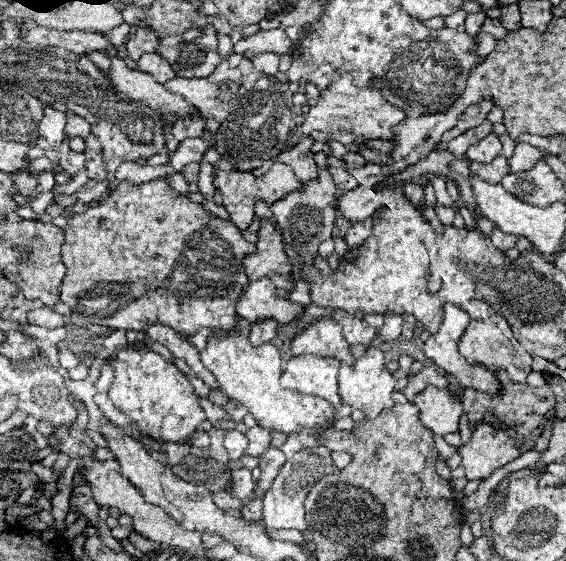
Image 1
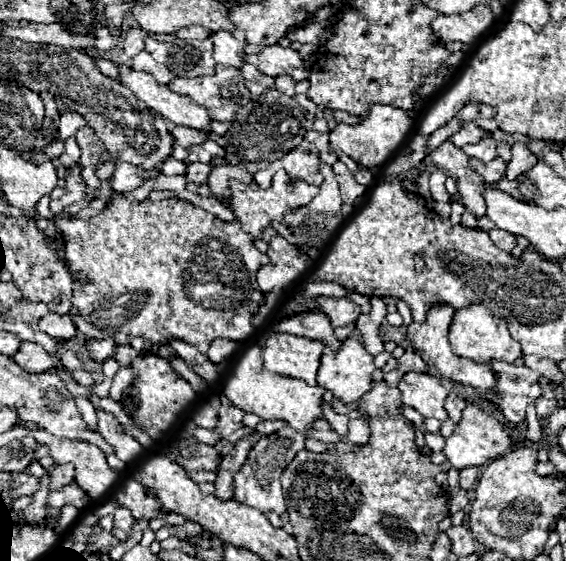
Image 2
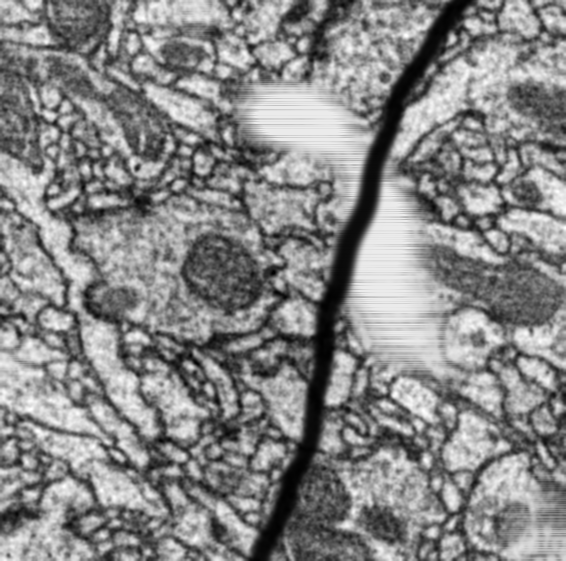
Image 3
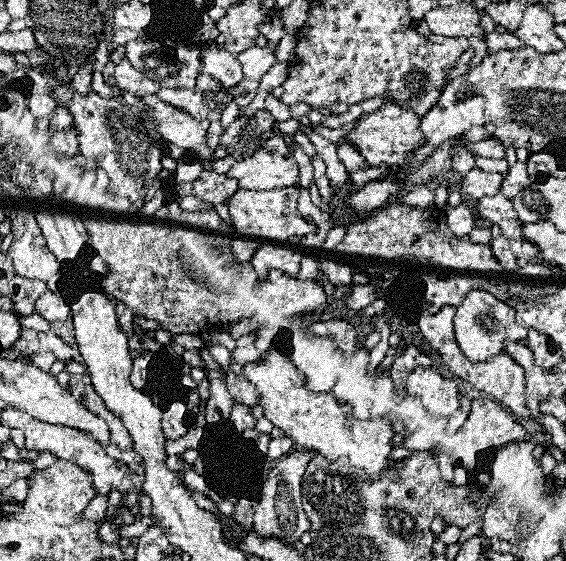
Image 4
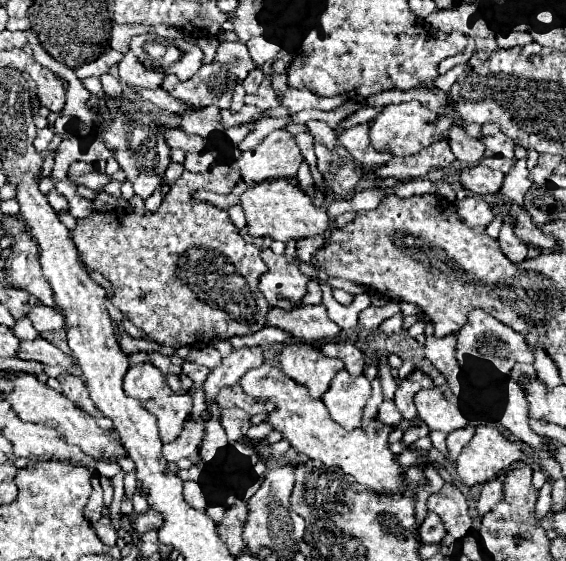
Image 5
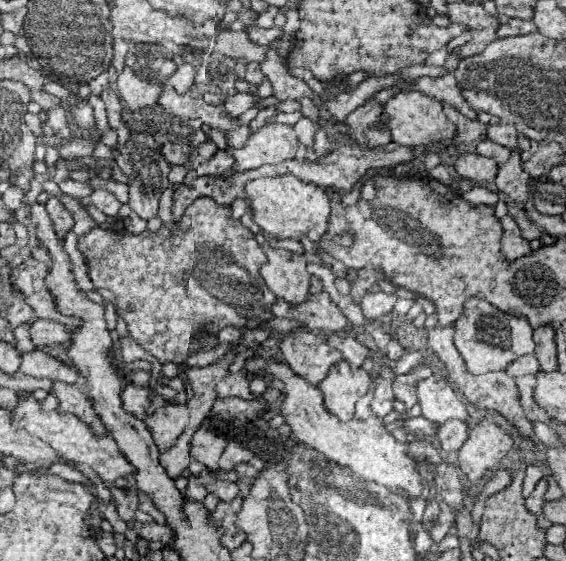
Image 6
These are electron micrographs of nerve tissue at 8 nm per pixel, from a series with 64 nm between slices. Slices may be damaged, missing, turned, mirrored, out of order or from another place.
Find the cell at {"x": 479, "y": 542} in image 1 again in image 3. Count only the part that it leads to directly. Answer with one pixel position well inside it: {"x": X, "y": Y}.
{"x": 453, "y": 544}

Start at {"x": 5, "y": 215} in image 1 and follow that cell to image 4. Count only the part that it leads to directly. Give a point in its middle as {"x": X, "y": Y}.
{"x": 30, "y": 256}

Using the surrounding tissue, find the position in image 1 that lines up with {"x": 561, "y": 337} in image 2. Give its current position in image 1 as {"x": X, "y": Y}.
{"x": 560, "y": 335}

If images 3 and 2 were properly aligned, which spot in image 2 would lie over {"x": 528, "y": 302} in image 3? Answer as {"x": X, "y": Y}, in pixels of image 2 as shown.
{"x": 533, "y": 300}

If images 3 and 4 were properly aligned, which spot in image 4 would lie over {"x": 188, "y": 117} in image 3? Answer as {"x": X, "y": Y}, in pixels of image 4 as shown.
{"x": 170, "y": 126}

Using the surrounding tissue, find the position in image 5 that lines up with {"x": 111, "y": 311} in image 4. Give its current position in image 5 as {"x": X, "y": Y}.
{"x": 104, "y": 320}

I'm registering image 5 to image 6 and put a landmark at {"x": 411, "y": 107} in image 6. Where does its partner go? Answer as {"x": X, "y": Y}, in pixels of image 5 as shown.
{"x": 411, "y": 119}

